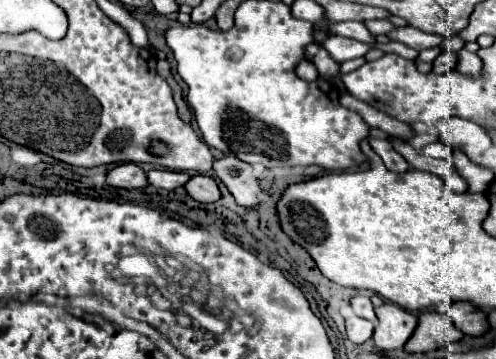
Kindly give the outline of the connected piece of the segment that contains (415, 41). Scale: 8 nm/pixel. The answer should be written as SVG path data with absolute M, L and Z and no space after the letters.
M396 27L390 35L388 35L392 41L400 41L416 51L422 51L422 49L430 49L430 47L440 47L444 37L438 37L438 35L428 35L428 33L422 33L420 29L416 27Z

